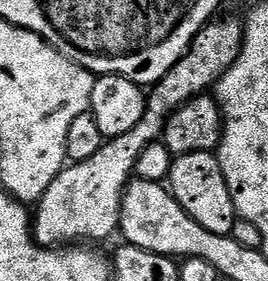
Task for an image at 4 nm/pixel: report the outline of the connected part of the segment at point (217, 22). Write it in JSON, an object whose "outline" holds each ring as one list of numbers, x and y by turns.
{"outline":[[213,19,199,32,188,52,172,67,170,74,166,74,166,78,162,78,151,89,148,112,142,114,142,122,138,122,130,134,108,140,102,150,98,150,94,158,86,158,86,162,69,163,56,175,54,182,50,182,34,208,34,239,37,244,57,249,77,242,108,240,112,235,117,235,124,189,128,187,129,180,133,179,138,154,142,154,148,144,157,143,164,135,164,123,183,104,205,95,238,58,243,44,243,25,238,20,220,19]]}

